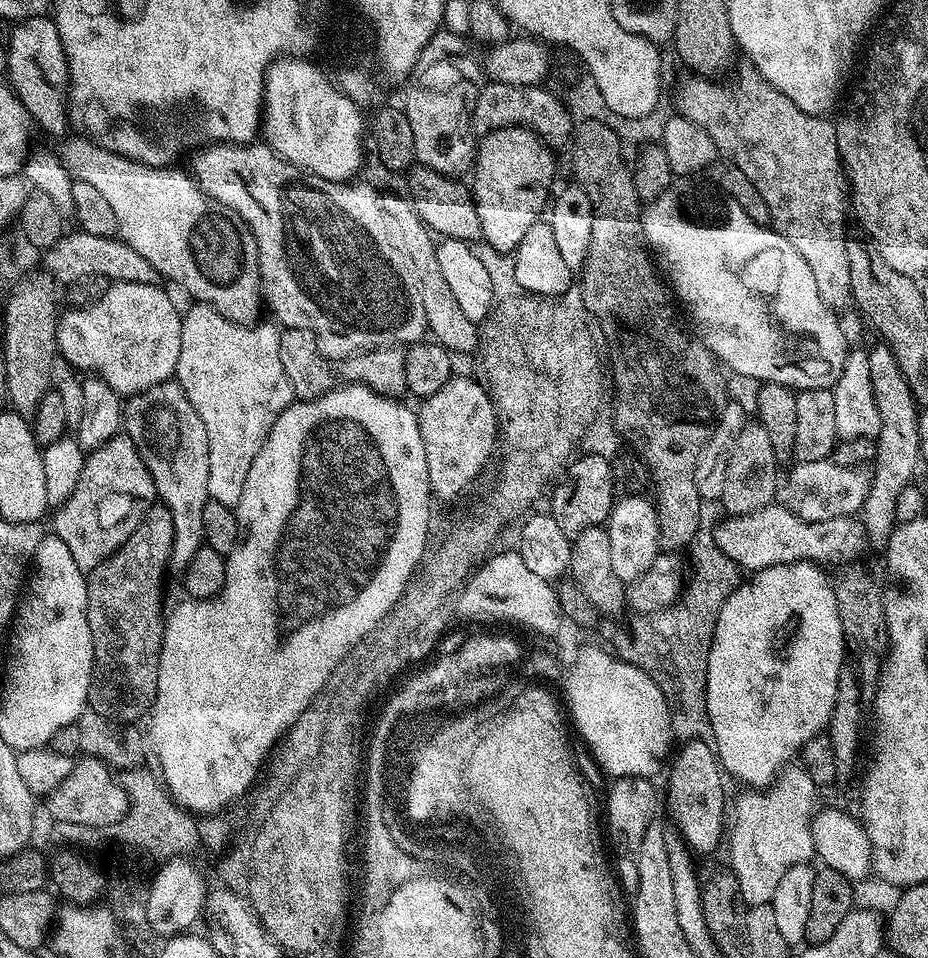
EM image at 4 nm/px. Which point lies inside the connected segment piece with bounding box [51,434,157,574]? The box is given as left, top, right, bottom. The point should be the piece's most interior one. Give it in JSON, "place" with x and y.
{"place":[115,491]}

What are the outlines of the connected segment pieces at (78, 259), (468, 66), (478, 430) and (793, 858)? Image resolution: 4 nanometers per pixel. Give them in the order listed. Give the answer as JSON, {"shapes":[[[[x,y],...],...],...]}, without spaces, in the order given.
{"shapes":[[[[79,230],[69,231],[54,246],[43,249],[43,271],[47,272],[57,285],[80,284],[83,280],[96,280],[99,276],[105,276],[105,281],[119,282],[121,284],[155,284],[161,283],[162,277],[134,246],[130,246],[125,240],[116,236],[99,236],[98,234],[86,234]]],[[[441,30],[426,42],[416,69],[406,81],[402,107],[406,118],[410,118],[410,130],[414,130],[417,161],[438,170],[438,174],[463,177],[476,159],[478,136],[473,131],[472,107],[481,89],[482,60],[475,50],[467,35]]],[[[460,374],[438,390],[438,394],[423,397],[421,408],[418,408],[422,446],[426,450],[426,470],[428,471],[428,486],[431,495],[440,502],[450,502],[455,496],[460,496],[480,476],[480,471],[488,464],[498,448],[498,429],[496,426],[496,412],[492,408],[492,400],[488,396],[488,389],[483,383],[475,384],[472,380]]],[[[789,766],[761,794],[744,790],[736,800],[736,817],[731,817],[732,837],[727,837],[732,855],[730,871],[736,876],[738,890],[750,906],[771,904],[778,882],[791,867],[807,864],[816,856],[812,837],[812,817],[817,811],[817,784],[801,766]]]]}

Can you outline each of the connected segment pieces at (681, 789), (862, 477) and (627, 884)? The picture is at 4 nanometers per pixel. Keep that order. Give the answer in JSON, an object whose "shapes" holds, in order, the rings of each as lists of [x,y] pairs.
{"shapes":[[[[693,739],[683,743],[671,761],[668,778],[668,806],[670,814],[680,830],[681,839],[690,848],[714,846],[723,839],[722,828],[726,826],[726,792],[724,772],[713,745],[707,739]]],[[[831,458],[818,462],[799,462],[796,469],[788,476],[788,492],[792,495],[790,507],[806,522],[826,522],[830,518],[839,516],[856,516],[863,509],[866,494],[870,494],[872,485],[871,475],[864,468],[843,468],[838,466]]],[[[617,776],[611,783],[612,785],[608,788],[606,840],[614,857],[614,872],[618,877],[619,887],[623,891],[625,888],[628,894],[635,894],[638,890],[636,855],[645,847],[644,839],[648,836],[648,827],[656,816],[656,788],[647,776]]]]}

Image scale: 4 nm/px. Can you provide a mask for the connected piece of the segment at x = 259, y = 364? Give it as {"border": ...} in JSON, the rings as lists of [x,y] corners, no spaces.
{"border":[[[196,302],[191,306],[182,316],[182,350],[174,379],[182,386],[186,398],[190,398],[190,406],[198,410],[202,426],[206,426],[210,446],[209,497],[235,509],[238,498],[242,498],[242,486],[246,486],[246,474],[250,474],[250,462],[258,458],[258,450],[262,450],[274,422],[293,403],[292,387],[286,370],[282,370],[282,358],[278,358],[280,332],[275,323],[236,324],[215,312],[209,304]]]}

